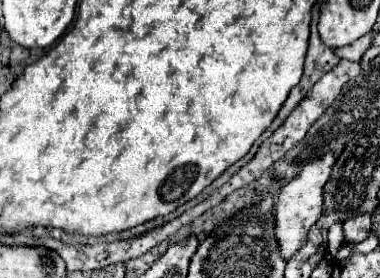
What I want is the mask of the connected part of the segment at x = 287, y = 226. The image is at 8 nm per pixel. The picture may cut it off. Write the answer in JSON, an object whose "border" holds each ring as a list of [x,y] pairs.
{"border":[[[326,152],[322,158],[306,164],[302,168],[302,172],[290,180],[278,200],[276,200],[276,210],[274,210],[274,234],[278,236],[278,248],[282,248],[282,260],[290,260],[294,256],[294,252],[298,252],[298,248],[302,248],[306,244],[306,236],[310,226],[320,218],[322,214],[322,188],[330,178],[330,170],[336,162],[336,154],[334,152]]]}

